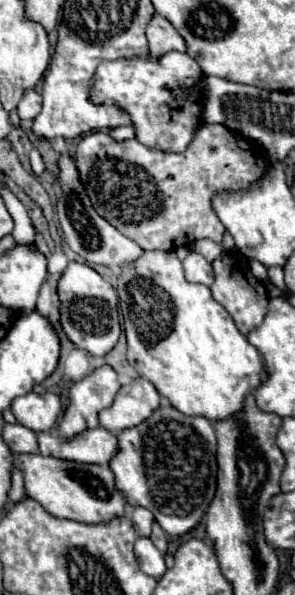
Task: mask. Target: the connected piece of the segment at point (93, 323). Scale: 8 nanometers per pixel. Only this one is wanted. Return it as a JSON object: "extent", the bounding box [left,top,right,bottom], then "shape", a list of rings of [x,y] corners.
{"extent":[58,262,120,356],"shape":[[[68,262],[68,268],[64,270],[60,282],[58,282],[58,296],[60,296],[60,322],[68,338],[88,350],[92,356],[104,356],[110,352],[120,336],[120,318],[118,318],[118,294],[110,286],[108,280],[104,280],[94,268],[80,264],[80,262]]]}

